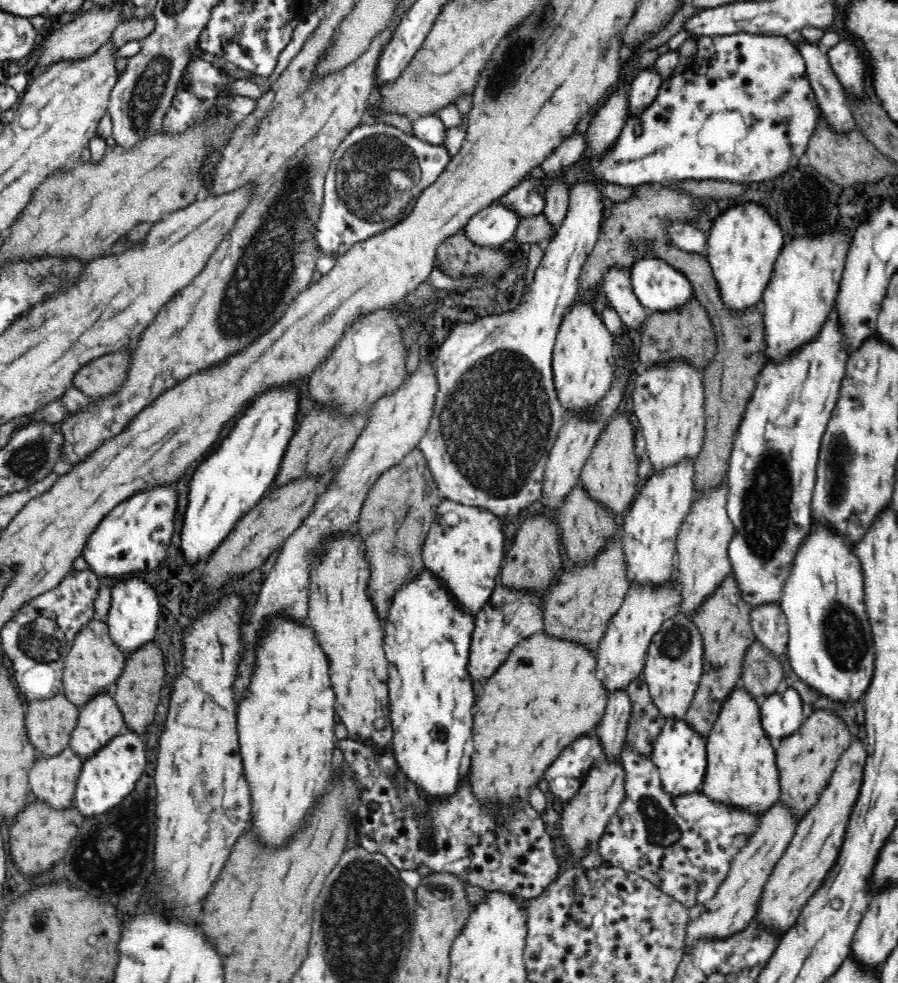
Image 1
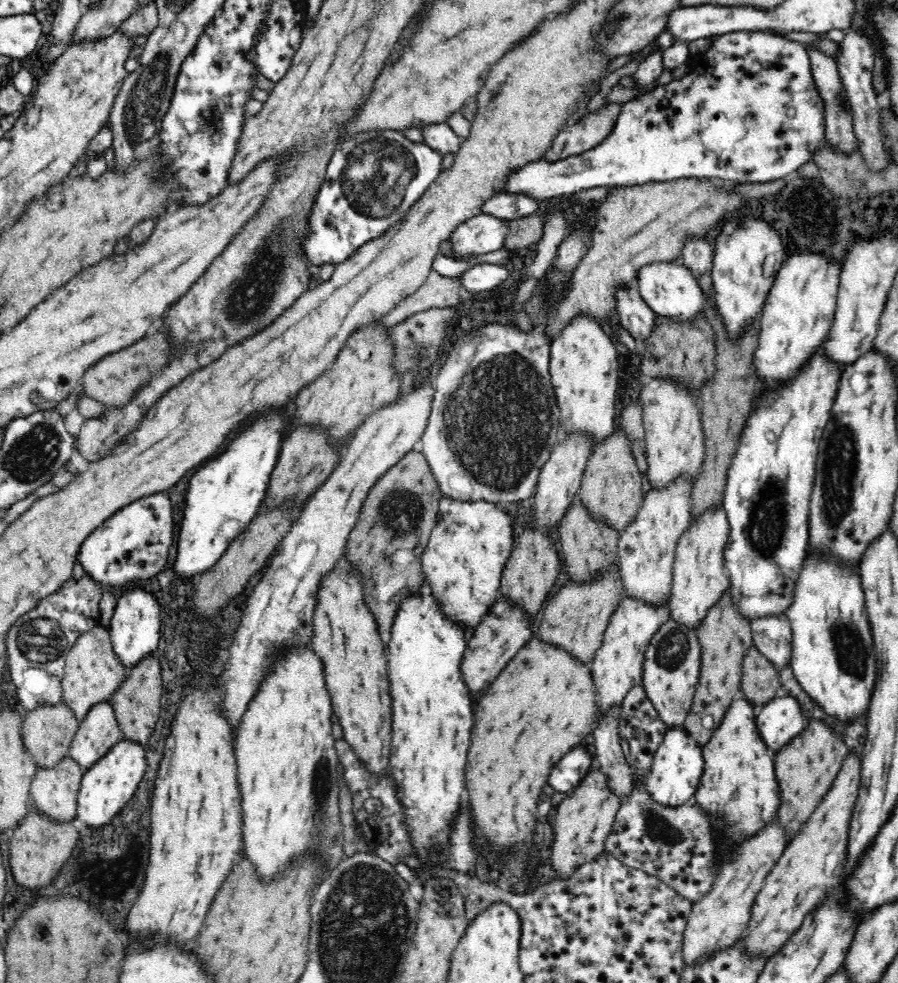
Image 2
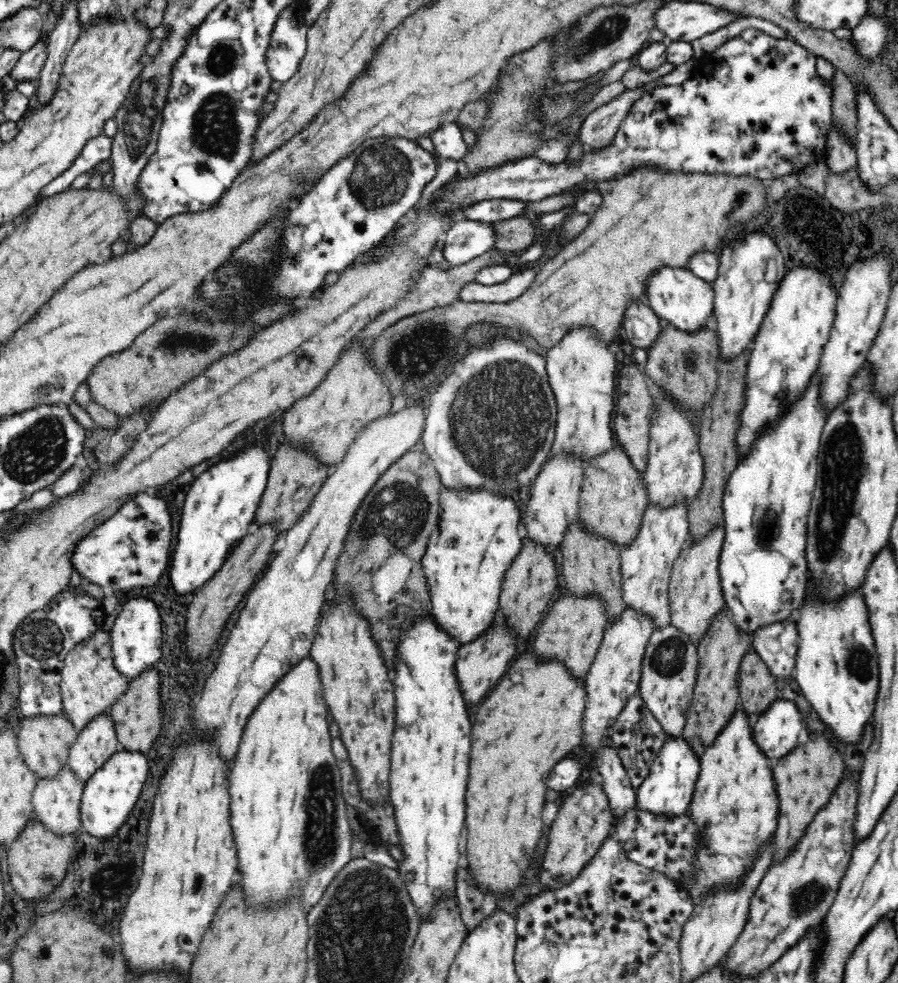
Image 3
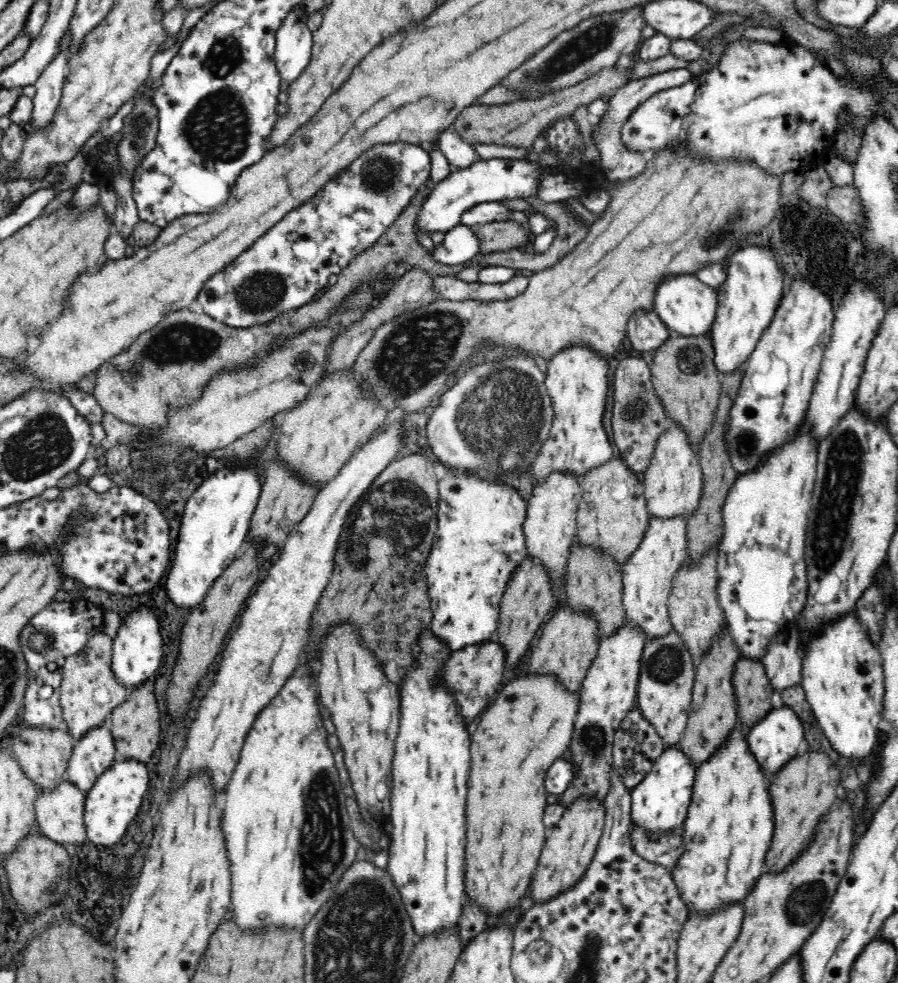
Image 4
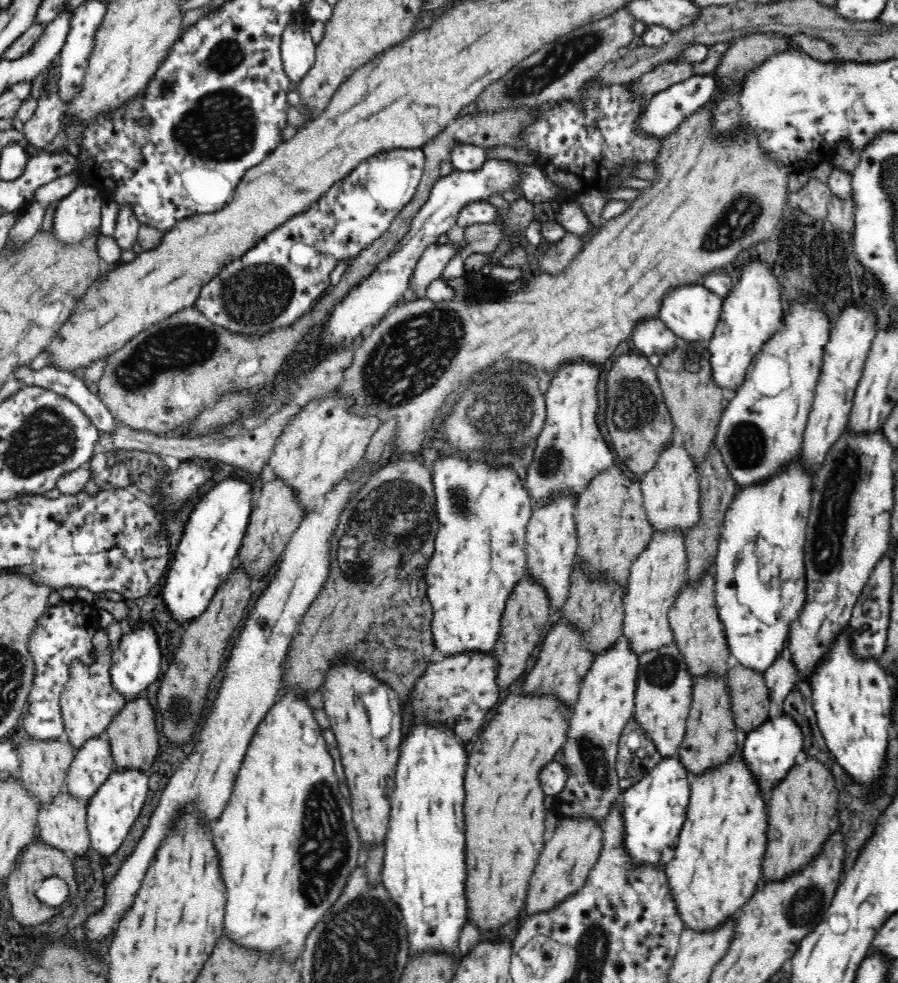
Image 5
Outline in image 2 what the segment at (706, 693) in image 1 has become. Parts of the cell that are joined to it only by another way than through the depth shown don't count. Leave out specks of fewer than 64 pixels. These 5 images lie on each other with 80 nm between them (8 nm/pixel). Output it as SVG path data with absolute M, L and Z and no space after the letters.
M729 588L710 606L706 617L697 626L700 641L701 673L694 693L693 703L686 716L683 727L700 746L710 740L710 736L722 722L730 702L741 695L741 676L743 660L747 650L753 645L750 620L746 619L735 605Z

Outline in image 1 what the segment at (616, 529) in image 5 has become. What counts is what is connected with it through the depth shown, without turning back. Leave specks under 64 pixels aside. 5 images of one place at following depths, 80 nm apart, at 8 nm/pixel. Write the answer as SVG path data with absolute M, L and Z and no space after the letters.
M618 414L615 418L610 418L590 456L586 458L579 477L591 498L601 502L620 521L634 502L641 484L638 475L639 460L635 453L635 430L626 414Z

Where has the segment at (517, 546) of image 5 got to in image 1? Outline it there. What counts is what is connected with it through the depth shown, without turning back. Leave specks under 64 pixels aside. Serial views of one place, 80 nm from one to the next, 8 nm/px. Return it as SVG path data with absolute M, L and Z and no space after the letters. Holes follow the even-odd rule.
M444 498L439 502L437 514L439 519L430 524L422 546L424 566L446 583L449 592L464 610L476 616L480 608L488 602L504 562L502 522L484 509ZM448 512L458 514L460 521L457 525L448 525L440 519Z

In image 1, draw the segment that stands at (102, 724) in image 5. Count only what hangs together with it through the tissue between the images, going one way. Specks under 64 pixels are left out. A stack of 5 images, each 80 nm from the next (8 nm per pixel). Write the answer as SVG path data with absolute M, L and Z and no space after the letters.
M96 618L90 619L76 632L72 646L65 656L62 668L62 691L66 698L80 709L94 694L113 688L116 679L124 670L125 660L126 654L112 640L107 623Z

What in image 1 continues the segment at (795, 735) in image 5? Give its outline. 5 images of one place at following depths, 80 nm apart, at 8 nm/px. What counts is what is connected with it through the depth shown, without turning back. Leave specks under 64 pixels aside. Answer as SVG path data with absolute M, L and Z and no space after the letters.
M789 685L760 699L759 707L762 726L773 742L794 734L808 711L800 693Z

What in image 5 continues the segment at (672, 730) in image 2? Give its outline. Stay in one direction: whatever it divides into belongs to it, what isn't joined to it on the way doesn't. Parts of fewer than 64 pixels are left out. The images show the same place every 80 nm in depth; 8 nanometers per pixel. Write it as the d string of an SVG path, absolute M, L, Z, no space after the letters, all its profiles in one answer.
M678 755L663 757L636 784L623 789L623 816L626 823L624 849L636 866L663 866L663 849L679 837L686 821L691 795L690 772Z

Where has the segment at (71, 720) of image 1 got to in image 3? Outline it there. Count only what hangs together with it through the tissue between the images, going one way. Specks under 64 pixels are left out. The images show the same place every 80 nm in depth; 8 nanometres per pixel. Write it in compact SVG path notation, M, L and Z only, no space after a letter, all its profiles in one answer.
M63 711L60 714L38 714L25 717L22 728L17 734L18 748L24 762L37 777L50 777L58 774L58 770L67 764L70 747L76 742L78 732L69 716Z

